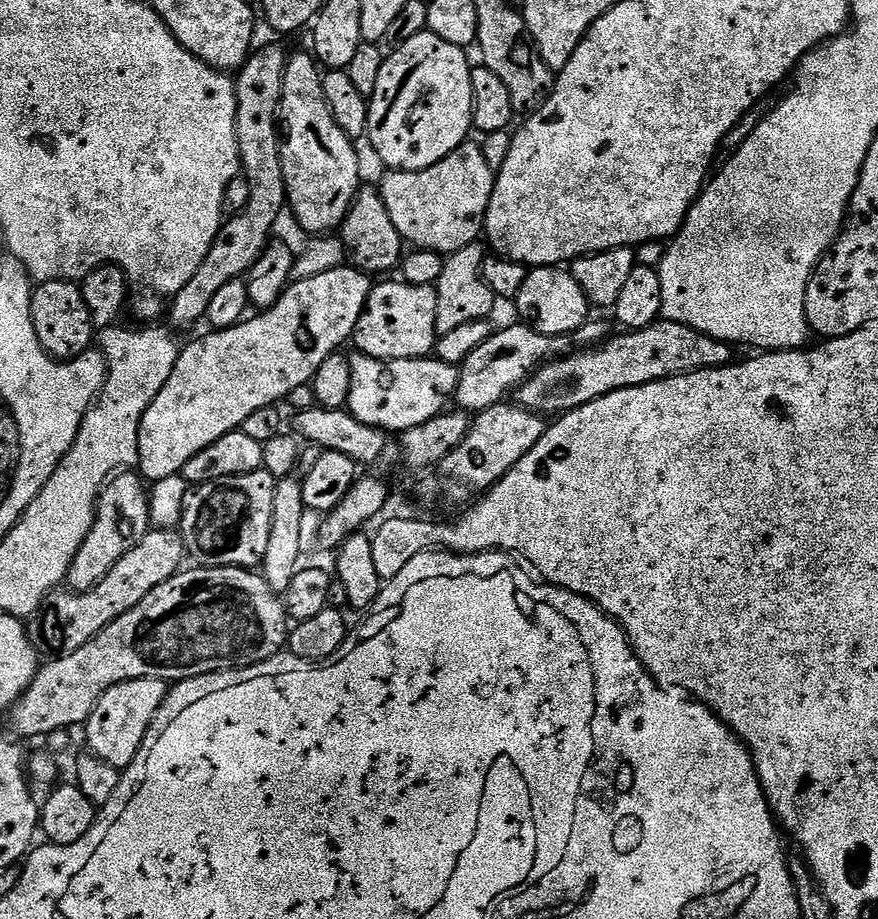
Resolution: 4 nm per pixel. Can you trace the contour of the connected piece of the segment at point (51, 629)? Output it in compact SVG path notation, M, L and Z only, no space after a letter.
M170 528L149 530L142 542L138 542L138 546L130 550L130 554L123 556L98 586L94 586L89 592L57 590L45 600L38 616L40 636L44 639L45 646L52 654L74 654L74 650L86 646L86 642L93 640L107 624L126 614L126 610L134 610L134 606L138 606L138 602L142 602L142 598L146 598L150 590L158 590L162 582L181 571L185 567L184 560L186 561L186 549L179 531Z

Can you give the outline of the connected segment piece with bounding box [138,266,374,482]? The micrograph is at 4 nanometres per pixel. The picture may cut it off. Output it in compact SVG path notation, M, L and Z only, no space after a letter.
M343 266L328 270L318 277L289 283L275 306L261 311L256 317L245 318L232 328L209 331L209 336L193 344L185 343L174 366L174 374L166 378L166 386L162 386L158 398L150 402L140 423L138 471L141 477L155 482L181 475L194 454L206 450L206 446L218 442L218 438L243 429L246 418L250 418L254 410L279 405L287 401L292 390L309 383L318 366L339 353L347 340L349 343L353 339L358 318L364 313L373 287L373 277L358 268Z

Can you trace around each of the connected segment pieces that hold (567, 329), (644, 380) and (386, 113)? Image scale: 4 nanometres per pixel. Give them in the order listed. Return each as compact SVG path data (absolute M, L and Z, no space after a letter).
M536 266L529 271L522 290L518 290L514 307L520 311L519 319L543 336L571 337L583 324L589 323L590 305L582 286L564 266Z
M661 318L650 326L628 330L620 335L624 336L613 335L595 346L576 350L580 352L572 350L541 364L516 389L515 403L527 412L538 412L545 418L552 418L586 406L611 392L665 380L667 376L725 368L734 360L733 345L673 320Z
M422 31L410 38L399 48L387 53L382 74L378 74L378 86L368 102L368 130L366 140L372 143L376 156L388 170L397 172L417 172L426 170L442 158L446 158L455 148L469 139L468 131L473 131L472 123L472 69L468 64L469 53L450 42L442 42L430 31Z

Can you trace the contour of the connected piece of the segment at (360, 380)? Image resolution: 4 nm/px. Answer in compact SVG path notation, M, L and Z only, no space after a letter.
M356 354L351 357L351 361L351 388L347 411L351 412L358 422L371 428L383 428L389 434L403 434L406 430L422 426L422 422L430 422L430 418L441 415L453 403L460 381L460 368L457 365L447 364L435 358L375 360Z

